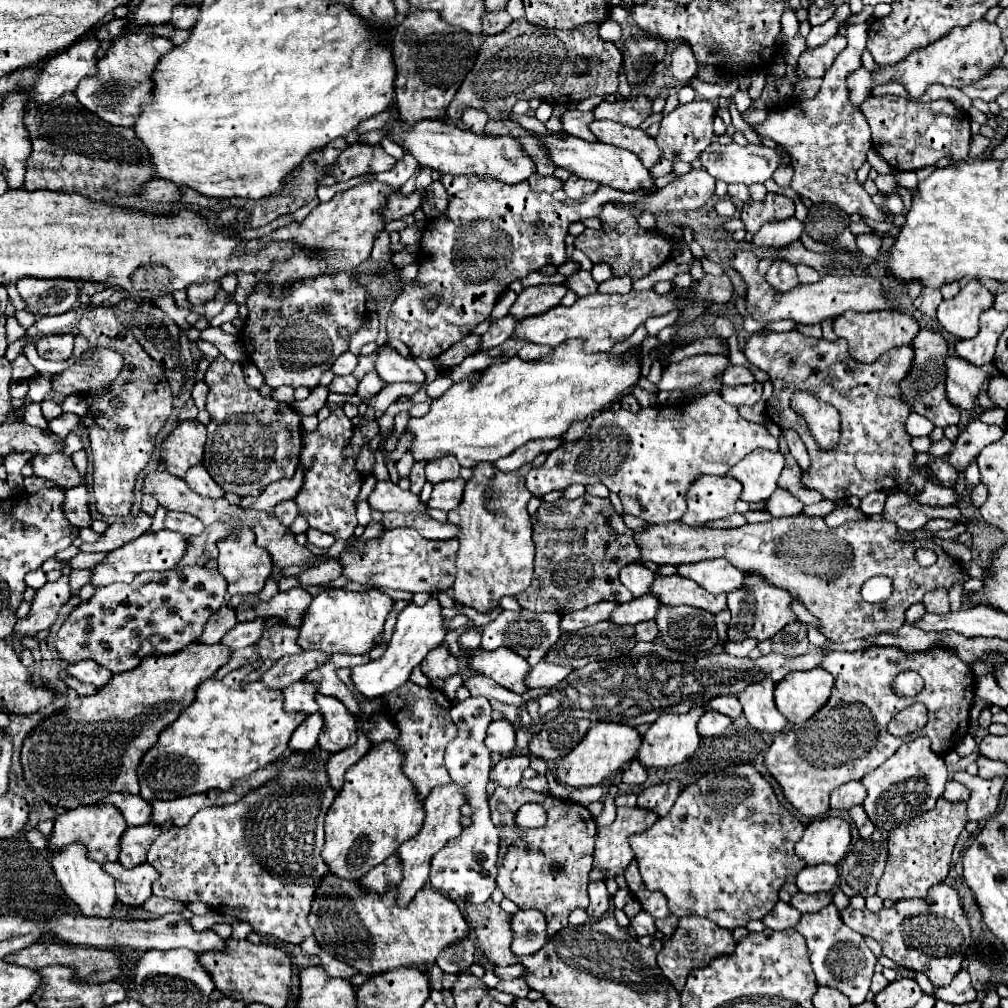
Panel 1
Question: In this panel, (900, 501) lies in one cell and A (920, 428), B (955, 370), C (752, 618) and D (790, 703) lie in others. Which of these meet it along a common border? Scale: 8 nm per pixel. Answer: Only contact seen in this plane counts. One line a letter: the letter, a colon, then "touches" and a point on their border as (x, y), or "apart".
A: apart
B: apart
C: apart
D: apart

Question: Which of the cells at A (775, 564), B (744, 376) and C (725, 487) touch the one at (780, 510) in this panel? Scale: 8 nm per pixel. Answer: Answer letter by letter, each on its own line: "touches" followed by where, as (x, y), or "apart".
A: touches (787, 516)
B: apart
C: apart

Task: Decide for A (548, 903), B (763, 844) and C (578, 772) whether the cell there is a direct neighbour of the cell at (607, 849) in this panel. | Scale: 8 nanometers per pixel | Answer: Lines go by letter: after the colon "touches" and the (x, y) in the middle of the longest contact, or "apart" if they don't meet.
A: touches (592, 856)
B: touches (635, 833)
C: apart

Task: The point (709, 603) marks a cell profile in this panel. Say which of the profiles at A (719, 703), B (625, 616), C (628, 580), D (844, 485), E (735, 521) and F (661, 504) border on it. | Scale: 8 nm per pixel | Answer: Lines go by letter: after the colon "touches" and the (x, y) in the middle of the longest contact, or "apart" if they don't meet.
A: apart
B: touches (655, 597)
C: touches (651, 583)
D: apart
E: apart
F: apart

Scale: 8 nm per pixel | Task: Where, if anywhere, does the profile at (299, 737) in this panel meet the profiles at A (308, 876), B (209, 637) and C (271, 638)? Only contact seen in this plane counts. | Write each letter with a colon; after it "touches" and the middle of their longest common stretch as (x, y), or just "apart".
A: touches (298, 753)
B: apart
C: apart

